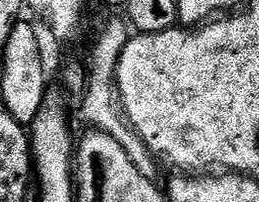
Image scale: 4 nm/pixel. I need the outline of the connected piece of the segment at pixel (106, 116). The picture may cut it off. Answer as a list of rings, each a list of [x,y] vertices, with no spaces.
[[[121,18],[111,21],[98,34],[97,41],[93,44],[93,53],[89,56],[89,64],[87,63],[89,71],[87,91],[83,96],[85,101],[81,104],[81,116],[89,123],[88,127],[92,131],[111,134],[111,138],[115,138],[115,142],[119,142],[119,146],[123,146],[123,150],[127,150],[127,158],[131,158],[131,162],[135,162],[135,170],[139,170],[139,174],[143,174],[143,178],[156,181],[158,179],[157,168],[159,169],[159,161],[150,152],[147,145],[141,141],[139,134],[135,134],[133,129],[129,127],[125,113],[121,110],[121,102],[115,87],[117,63],[123,54],[123,46],[127,46],[130,35],[131,29],[128,23]]]

